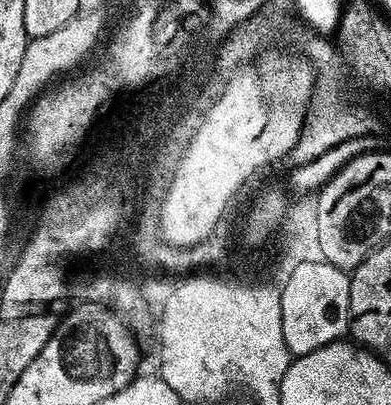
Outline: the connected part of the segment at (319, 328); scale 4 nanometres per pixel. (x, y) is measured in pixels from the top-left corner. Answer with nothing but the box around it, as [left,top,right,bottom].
[279,260,352,355]

